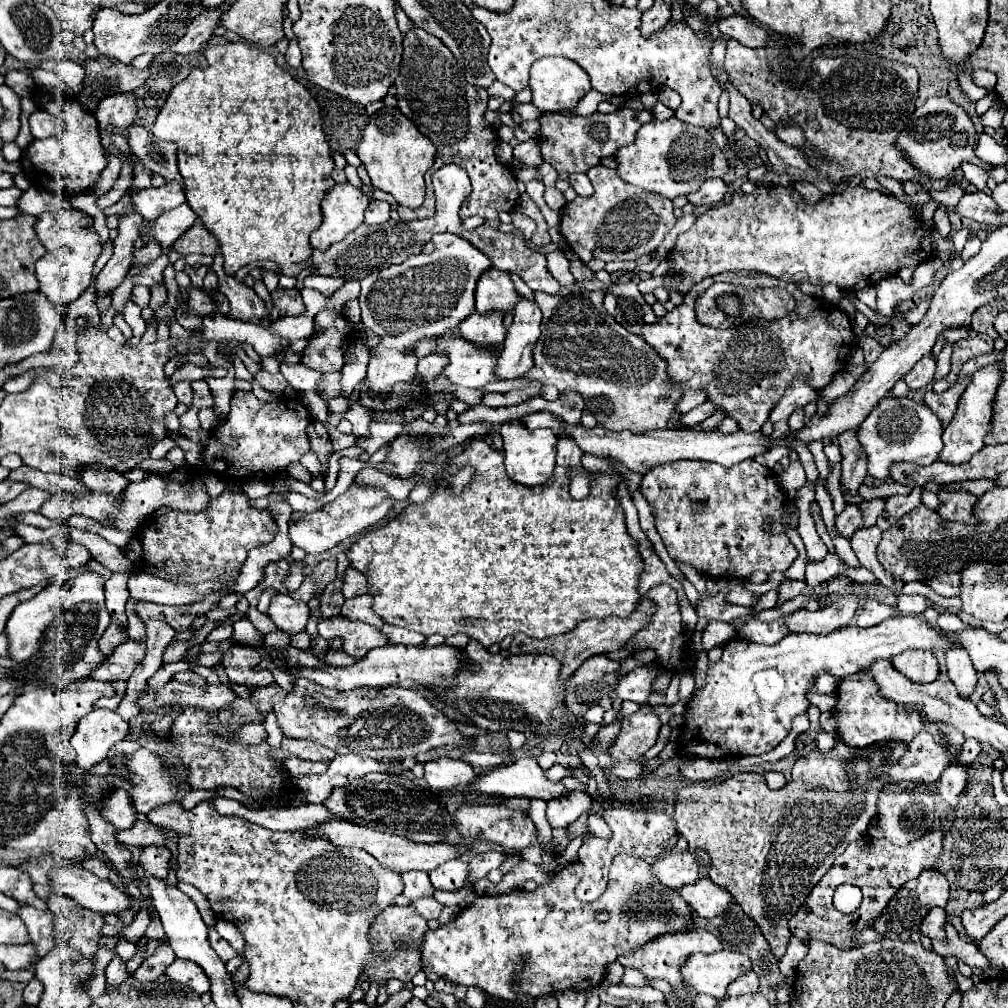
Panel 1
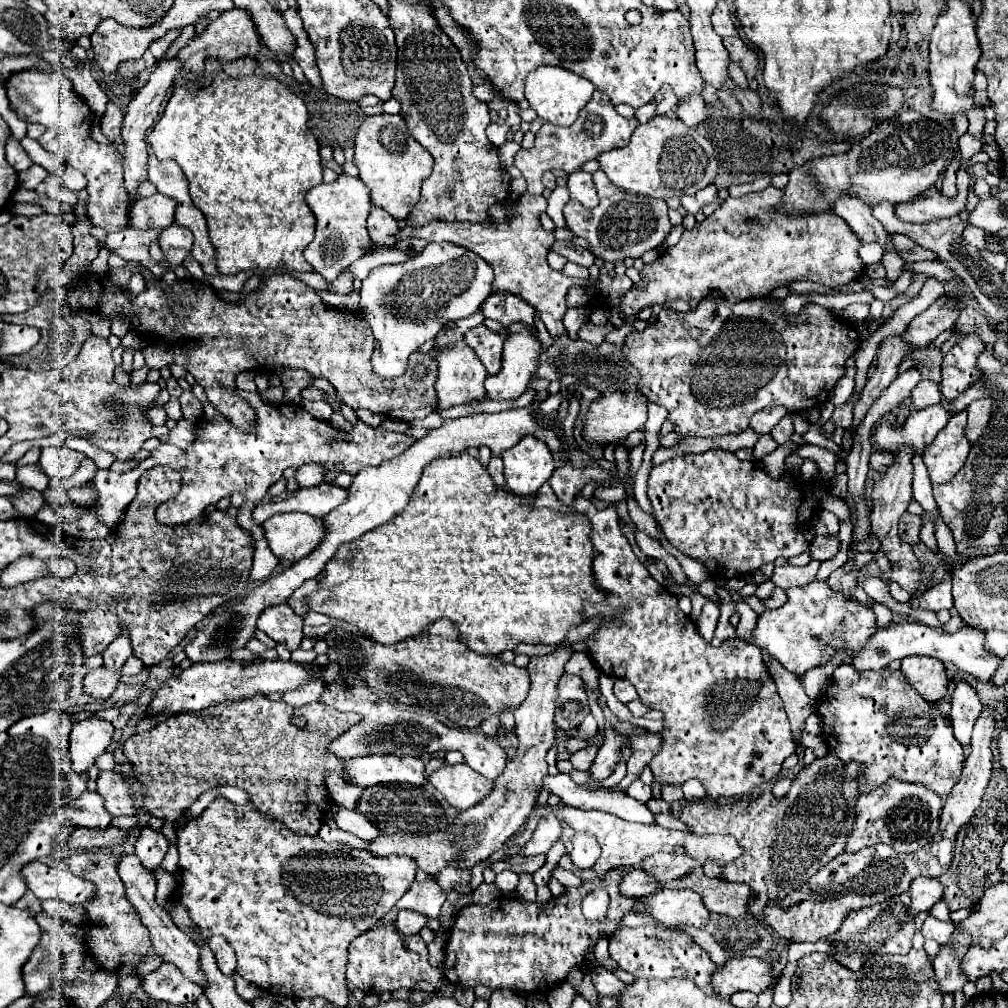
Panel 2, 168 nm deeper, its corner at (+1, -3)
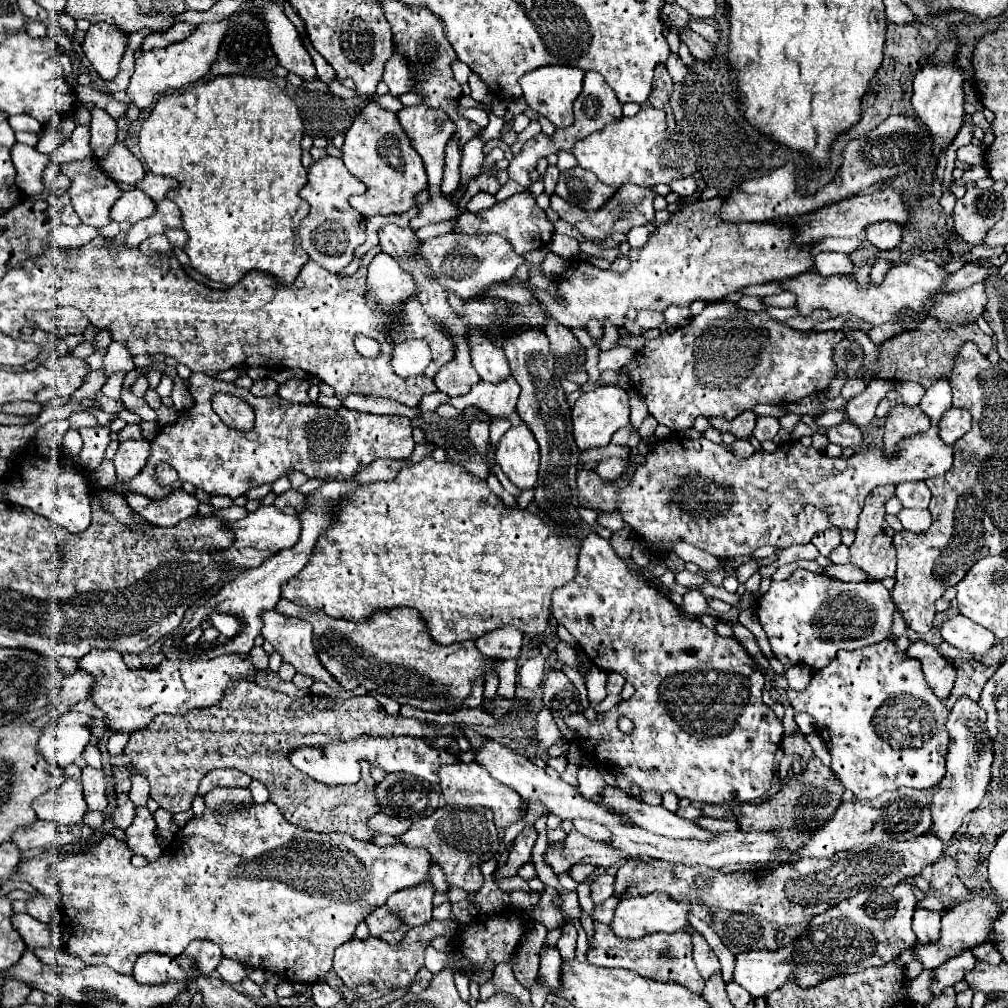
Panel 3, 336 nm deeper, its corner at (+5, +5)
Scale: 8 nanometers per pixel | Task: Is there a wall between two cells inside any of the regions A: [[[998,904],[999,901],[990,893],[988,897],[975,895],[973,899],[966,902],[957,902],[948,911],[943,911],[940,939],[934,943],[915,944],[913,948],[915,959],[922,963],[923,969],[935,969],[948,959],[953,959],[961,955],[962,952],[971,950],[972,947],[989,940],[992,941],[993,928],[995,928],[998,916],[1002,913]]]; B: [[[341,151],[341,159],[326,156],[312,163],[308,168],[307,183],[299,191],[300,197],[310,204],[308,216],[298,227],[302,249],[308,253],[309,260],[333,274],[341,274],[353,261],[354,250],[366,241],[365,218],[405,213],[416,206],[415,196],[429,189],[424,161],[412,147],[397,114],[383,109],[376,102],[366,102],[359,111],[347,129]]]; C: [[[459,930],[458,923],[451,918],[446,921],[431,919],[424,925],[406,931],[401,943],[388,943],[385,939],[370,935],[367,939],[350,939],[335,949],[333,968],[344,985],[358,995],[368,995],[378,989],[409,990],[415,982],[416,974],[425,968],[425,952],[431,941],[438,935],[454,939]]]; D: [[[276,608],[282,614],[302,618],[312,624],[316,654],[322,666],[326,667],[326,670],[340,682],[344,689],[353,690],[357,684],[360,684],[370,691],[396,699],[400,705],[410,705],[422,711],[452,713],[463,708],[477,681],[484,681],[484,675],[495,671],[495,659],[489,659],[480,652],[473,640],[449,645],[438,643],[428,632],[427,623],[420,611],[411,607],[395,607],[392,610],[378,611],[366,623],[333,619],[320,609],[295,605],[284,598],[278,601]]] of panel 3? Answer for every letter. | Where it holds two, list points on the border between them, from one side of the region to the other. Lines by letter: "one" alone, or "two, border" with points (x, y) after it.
A: one
B: two, border (341, 158), (343, 164), (366, 186), (365, 191), (354, 195), (348, 201), (365, 217)
C: one
D: one

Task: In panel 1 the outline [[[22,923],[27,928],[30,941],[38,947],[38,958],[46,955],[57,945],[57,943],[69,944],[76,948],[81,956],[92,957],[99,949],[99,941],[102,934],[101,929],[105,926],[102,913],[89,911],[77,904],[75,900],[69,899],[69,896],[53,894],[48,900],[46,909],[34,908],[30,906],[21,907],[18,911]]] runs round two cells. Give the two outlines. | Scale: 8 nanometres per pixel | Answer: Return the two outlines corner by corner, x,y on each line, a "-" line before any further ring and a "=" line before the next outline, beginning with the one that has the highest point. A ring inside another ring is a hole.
53,894
48,907
54,913
54,936
57,942
76,948
81,956
92,957
99,949
101,929
105,926
102,913
89,911
69,896
=
27,905
21,907
18,915
27,928
30,941
38,947
38,958
46,955
57,945
58,942
54,936
54,913
51,908
40,909

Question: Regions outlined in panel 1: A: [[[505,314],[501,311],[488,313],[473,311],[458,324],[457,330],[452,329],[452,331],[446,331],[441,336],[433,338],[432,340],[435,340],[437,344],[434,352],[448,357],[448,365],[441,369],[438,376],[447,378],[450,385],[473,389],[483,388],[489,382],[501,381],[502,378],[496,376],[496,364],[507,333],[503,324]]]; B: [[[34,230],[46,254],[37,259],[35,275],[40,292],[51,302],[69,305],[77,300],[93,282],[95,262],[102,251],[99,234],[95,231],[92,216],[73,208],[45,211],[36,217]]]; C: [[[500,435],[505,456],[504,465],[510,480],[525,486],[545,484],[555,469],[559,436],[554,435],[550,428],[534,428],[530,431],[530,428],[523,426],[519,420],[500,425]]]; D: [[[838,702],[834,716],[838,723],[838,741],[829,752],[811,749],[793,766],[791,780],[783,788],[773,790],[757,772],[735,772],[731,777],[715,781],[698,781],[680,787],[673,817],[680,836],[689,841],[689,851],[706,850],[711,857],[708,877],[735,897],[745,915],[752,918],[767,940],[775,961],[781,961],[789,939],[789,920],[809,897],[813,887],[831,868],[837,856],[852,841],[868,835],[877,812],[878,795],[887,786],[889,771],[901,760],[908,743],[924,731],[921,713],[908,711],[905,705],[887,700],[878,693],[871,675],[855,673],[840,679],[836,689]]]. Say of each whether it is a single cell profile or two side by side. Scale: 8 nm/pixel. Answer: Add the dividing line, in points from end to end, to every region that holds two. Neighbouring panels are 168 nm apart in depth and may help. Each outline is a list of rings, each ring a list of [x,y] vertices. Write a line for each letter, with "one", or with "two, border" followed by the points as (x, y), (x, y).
A: two, border (457, 330), (461, 335), (474, 343), (484, 346), (501, 345)
B: one
C: one
D: two, border (838, 741), (854, 747), (869, 746), (889, 739), (907, 743)

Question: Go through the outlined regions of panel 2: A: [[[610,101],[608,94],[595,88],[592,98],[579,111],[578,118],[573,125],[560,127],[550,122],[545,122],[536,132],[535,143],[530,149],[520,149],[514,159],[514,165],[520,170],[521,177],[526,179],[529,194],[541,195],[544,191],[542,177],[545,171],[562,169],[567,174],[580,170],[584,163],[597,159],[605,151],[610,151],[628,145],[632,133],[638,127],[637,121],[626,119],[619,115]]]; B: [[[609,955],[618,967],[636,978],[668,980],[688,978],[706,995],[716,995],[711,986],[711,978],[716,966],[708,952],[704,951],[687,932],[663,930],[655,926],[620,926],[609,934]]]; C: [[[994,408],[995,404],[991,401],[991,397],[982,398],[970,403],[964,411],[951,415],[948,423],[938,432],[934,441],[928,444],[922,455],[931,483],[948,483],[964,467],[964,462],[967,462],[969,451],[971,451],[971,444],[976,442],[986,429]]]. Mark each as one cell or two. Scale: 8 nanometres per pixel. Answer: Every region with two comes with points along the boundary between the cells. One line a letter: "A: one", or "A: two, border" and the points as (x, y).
A: one
B: one
C: two, border (966, 410), (963, 433), (970, 444)

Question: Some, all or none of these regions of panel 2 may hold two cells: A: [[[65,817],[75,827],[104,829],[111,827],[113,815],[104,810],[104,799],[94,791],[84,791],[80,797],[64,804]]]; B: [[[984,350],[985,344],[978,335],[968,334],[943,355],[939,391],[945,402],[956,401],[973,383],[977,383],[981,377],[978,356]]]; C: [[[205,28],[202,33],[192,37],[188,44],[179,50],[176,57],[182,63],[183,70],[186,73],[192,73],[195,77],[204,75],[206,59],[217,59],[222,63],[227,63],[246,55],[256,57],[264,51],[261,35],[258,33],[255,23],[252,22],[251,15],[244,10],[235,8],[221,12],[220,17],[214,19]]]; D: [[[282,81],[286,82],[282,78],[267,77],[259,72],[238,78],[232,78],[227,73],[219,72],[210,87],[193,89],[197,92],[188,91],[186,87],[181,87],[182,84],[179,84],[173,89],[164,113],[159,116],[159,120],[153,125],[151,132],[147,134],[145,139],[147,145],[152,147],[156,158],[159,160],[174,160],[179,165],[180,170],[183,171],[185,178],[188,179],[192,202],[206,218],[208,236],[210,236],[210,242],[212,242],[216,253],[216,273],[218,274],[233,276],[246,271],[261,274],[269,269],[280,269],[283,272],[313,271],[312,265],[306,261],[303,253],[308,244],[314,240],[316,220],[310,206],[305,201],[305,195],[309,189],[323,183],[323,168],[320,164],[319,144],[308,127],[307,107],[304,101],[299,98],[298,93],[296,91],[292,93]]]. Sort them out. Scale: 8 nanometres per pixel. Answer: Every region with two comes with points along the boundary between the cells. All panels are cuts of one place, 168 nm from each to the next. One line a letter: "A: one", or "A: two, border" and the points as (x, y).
A: one
B: one
C: one
D: one

